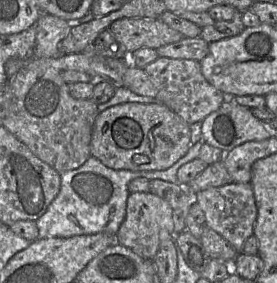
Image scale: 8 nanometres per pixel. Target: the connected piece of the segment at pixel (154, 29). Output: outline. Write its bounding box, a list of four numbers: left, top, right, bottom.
[108,18,184,54]

